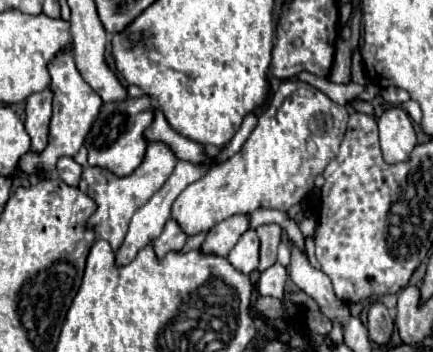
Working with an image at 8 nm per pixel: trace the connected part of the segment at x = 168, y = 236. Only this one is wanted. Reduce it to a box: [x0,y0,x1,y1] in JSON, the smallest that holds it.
[154,218,188,258]

